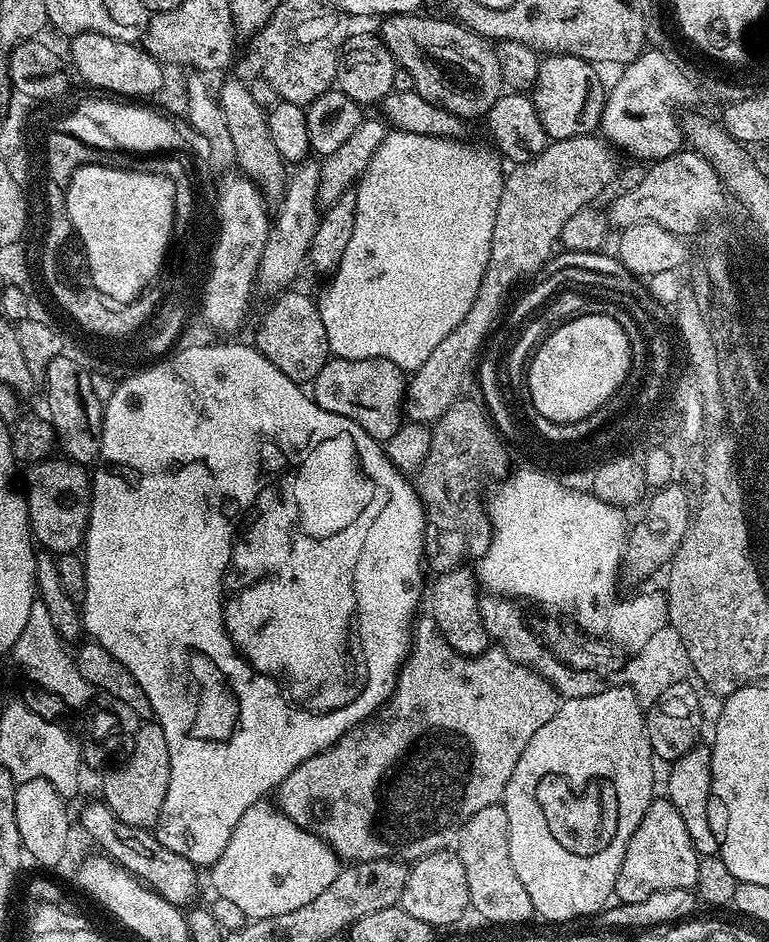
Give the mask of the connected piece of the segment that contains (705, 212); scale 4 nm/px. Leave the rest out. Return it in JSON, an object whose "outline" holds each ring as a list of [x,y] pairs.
{"outline":[[[681,150],[653,161],[647,168],[632,189],[622,193],[613,202],[610,211],[613,225],[623,226],[639,220],[649,220],[670,230],[675,236],[689,238],[695,232],[696,235],[703,233],[705,225],[720,218],[725,211],[726,190],[723,181],[712,164],[700,153]]]}

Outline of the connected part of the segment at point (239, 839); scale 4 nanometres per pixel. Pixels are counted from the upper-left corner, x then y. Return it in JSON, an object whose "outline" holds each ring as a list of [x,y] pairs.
{"outline":[[[268,802],[251,804],[238,818],[226,850],[210,868],[215,895],[237,904],[249,921],[274,918],[274,914],[306,906],[338,878],[342,867],[340,857],[320,837],[299,828],[271,803],[264,803]]]}

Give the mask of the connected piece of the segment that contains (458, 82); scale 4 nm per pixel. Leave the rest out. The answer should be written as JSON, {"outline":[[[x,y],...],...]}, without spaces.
{"outline":[[[396,12],[379,21],[378,35],[390,50],[393,60],[408,71],[411,87],[422,98],[448,112],[464,114],[484,96],[495,80],[501,79],[493,45],[455,19],[439,20],[415,12]]]}

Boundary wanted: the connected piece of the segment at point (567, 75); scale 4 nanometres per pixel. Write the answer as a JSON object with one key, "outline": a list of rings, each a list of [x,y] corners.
{"outline":[[[548,54],[536,65],[536,79],[530,88],[534,110],[542,122],[545,132],[553,141],[568,139],[581,131],[580,119],[592,92],[592,72],[589,61],[581,56]]]}

